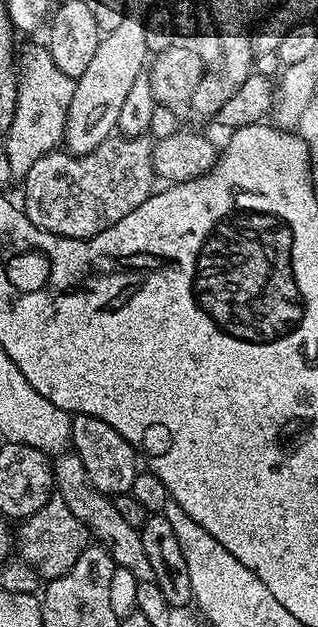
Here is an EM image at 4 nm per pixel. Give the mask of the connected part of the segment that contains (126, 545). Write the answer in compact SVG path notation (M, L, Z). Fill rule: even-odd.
M73 451L57 454L53 458L52 464L57 496L62 497L64 503L68 503L68 511L72 511L72 515L76 515L76 519L80 519L80 523L84 523L84 527L90 530L91 538L110 553L115 566L124 571L132 571L132 575L136 575L138 582L153 581L152 567L149 565L148 555L144 551L139 526L133 525L110 502L113 500L104 499L103 494L99 493L88 479L88 471L84 471L84 463L80 463L78 454Z

